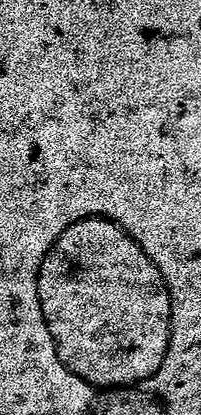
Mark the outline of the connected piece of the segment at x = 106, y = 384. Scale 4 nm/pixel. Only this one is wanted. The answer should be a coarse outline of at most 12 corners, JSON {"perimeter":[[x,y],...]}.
{"perimeter":[[113,221],[68,228],[37,286],[59,359],[152,382],[171,295]]}

